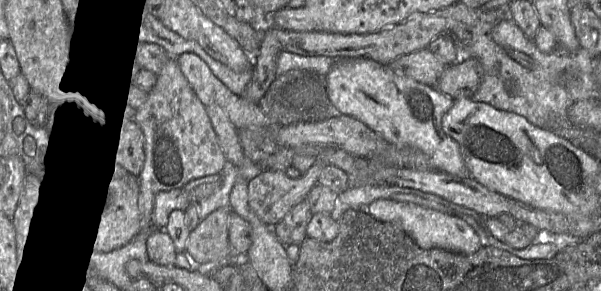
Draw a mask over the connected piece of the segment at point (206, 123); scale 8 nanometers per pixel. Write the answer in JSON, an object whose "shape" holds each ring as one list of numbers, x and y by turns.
{"shape":[[170,57,157,75,146,102,135,111,135,121,145,139,145,162,137,179,138,208,144,229,151,225,157,193,181,188,201,177,220,174,227,160,206,107,189,85,175,58]]}

